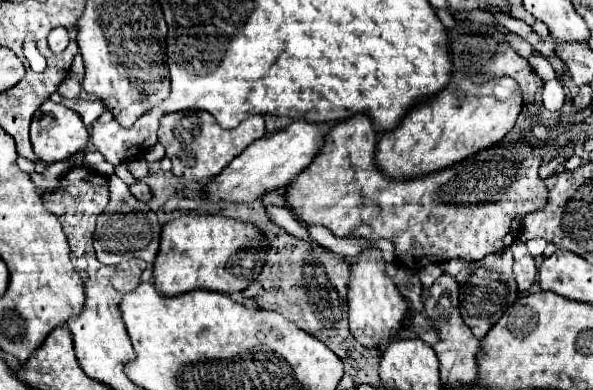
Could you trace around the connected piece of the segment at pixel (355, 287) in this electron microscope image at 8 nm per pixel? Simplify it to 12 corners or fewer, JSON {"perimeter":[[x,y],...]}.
{"perimeter":[[382,252],[350,266],[350,332],[364,348],[390,344],[408,302]]}

